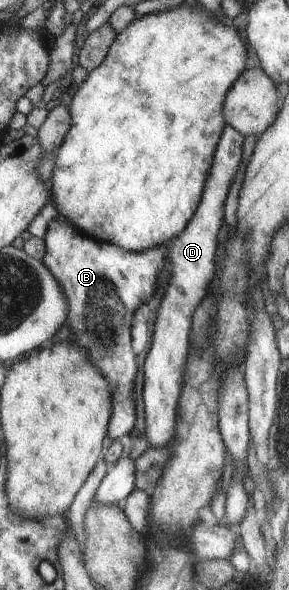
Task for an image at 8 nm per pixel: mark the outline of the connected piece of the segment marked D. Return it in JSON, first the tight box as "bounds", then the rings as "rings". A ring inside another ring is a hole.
{"bounds":[142,126,243,447],"rings":[[[227,126],[214,149],[214,161],[205,183],[201,201],[191,216],[189,223],[177,236],[165,243],[170,255],[170,277],[165,287],[165,295],[156,309],[155,321],[151,337],[147,345],[143,364],[142,398],[144,401],[145,437],[149,445],[161,447],[169,442],[173,435],[175,409],[178,409],[177,397],[181,395],[181,375],[183,365],[189,357],[189,327],[194,309],[205,299],[207,283],[213,277],[213,257],[217,249],[217,231],[221,227],[223,217],[223,201],[227,197],[227,189],[237,173],[241,163],[241,143],[243,137],[238,130]]]}

